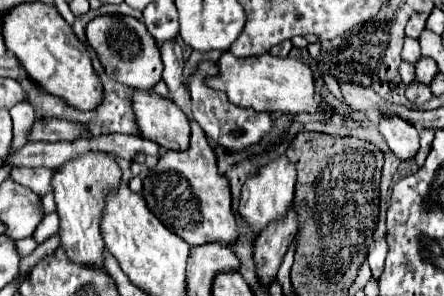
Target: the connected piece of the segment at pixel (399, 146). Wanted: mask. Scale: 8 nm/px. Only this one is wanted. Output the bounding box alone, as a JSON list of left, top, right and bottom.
[378,115,418,161]

